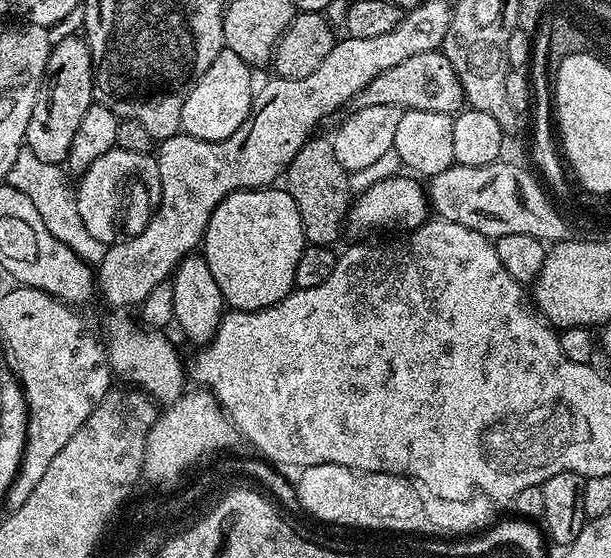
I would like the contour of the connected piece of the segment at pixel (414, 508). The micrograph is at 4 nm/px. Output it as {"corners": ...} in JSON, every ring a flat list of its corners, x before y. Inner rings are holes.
{"corners":[[337,463,306,467,297,476,294,487,303,508,312,517,328,524,342,524,363,531,388,530,440,538,463,537,476,532,470,523,473,520,472,503,439,501,438,518,422,496,423,491,404,476,389,472,358,472]]}

